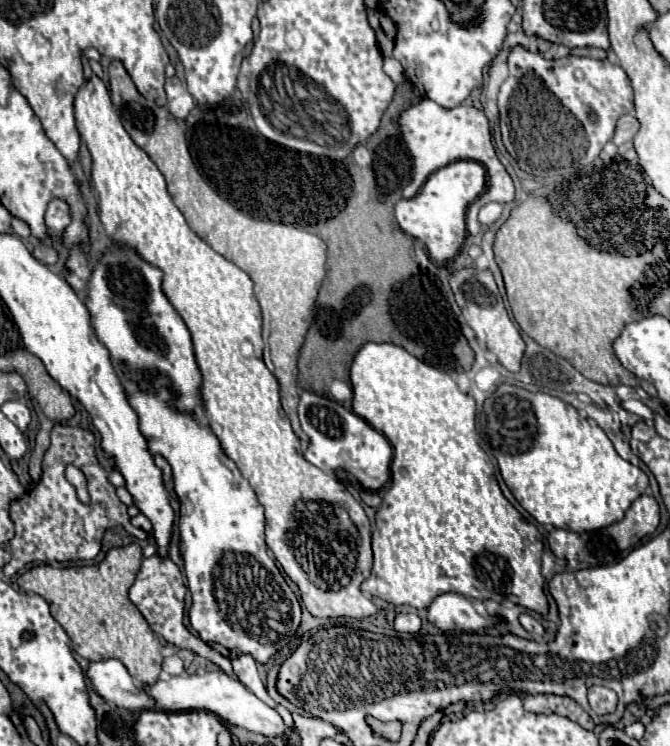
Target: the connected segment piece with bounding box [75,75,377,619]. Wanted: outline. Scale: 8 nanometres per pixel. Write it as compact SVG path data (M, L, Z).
M93 75L75 97L75 121L77 131L85 139L93 157L91 181L99 193L101 223L115 243L131 245L137 255L163 271L163 293L169 303L185 321L191 339L195 359L201 371L201 401L203 411L219 437L223 451L237 463L241 475L251 483L259 503L265 507L267 519L267 547L281 563L289 579L299 587L301 599L315 617L371 617L377 609L373 601L363 597L359 585L369 577L371 557L371 525L363 507L347 493L347 489L325 471L305 461L299 445L299 437L293 433L287 415L283 413L279 384L273 373L263 363L263 339L261 339L261 309L253 295L251 277L235 263L213 251L201 237L197 237L181 211L175 207L167 193L165 179L149 155L133 143L117 117L105 83Z

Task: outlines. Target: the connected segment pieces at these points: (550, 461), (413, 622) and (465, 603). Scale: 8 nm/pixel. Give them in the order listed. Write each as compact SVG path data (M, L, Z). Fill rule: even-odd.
M499 385L483 405L479 431L491 445L507 487L513 491L521 507L541 525L553 525L567 531L571 529L575 533L603 529L621 521L629 505L641 497L649 485L647 475L639 467L617 455L613 443L601 427L591 425L587 419L579 417L575 407L547 393L531 393L515 385Z
M407 613L407 615L397 615L395 617L395 629L399 633L419 633L421 629L421 619L415 613Z
M443 593L431 601L427 607L429 623L435 625L439 631L467 631L467 633L481 633L483 629L491 627L497 617L487 615L481 617L475 613L471 599L459 593Z

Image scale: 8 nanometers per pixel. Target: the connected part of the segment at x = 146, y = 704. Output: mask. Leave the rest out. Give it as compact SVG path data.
M117 659L89 661L85 675L97 695L101 695L107 703L113 703L117 709L129 713L155 709L155 701L139 689L139 683L127 673L123 663L119 663Z

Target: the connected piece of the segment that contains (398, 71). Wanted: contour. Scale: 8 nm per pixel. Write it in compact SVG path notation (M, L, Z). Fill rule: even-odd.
M385 57L385 65L383 65L383 69L385 69L385 73L387 73L395 83L401 83L401 81L403 81L403 69L401 69L401 65L399 65L397 59L393 59L393 57Z

